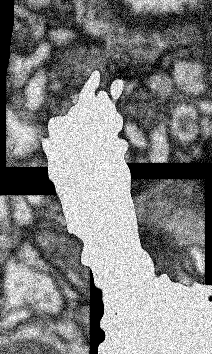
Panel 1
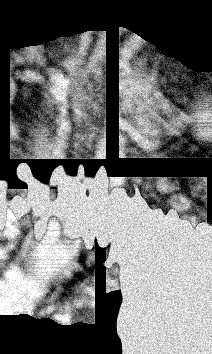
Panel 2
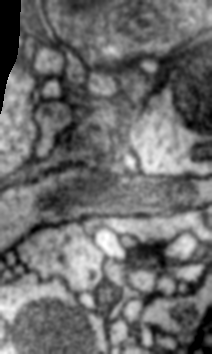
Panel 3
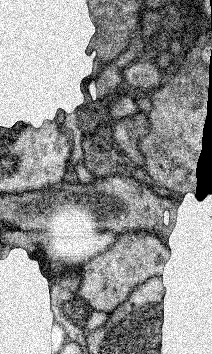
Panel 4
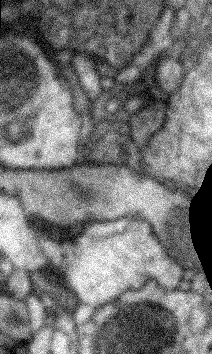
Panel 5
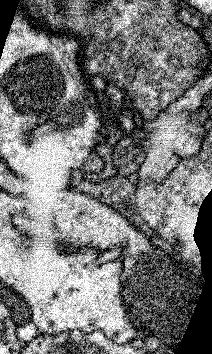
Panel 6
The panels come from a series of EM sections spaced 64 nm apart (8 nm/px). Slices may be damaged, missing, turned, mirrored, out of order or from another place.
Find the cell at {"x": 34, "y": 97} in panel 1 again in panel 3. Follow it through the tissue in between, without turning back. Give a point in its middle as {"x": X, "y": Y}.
{"x": 182, "y": 249}

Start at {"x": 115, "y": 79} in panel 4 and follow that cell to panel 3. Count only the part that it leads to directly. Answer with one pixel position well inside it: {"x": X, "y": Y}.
{"x": 74, "y": 72}

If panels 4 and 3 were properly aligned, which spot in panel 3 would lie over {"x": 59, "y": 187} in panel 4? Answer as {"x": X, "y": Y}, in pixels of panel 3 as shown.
{"x": 134, "y": 175}

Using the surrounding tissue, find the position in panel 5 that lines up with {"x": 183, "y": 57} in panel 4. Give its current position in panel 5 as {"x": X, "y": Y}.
{"x": 200, "y": 62}

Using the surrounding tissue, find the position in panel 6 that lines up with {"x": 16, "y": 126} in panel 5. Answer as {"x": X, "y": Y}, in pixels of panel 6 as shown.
{"x": 26, "y": 137}

